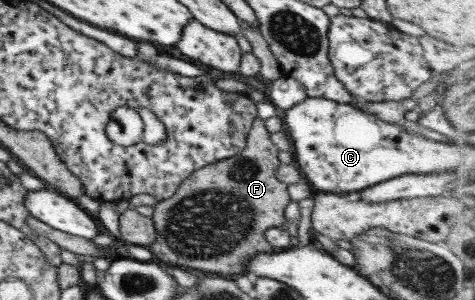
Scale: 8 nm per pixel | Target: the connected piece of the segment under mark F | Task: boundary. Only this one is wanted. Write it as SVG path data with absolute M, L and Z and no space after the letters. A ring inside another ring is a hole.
M257 116L243 151L194 171L169 199L157 202L153 206L152 216L157 237L151 245L146 246L155 260L161 264L231 275L231 273L241 273L243 261L247 261L251 255L261 252L273 253L275 249L267 241L265 231L284 223L285 207L291 201L288 185L281 183L276 177L276 169L281 164L278 152L278 147L271 141L270 133L265 128L265 120Z

